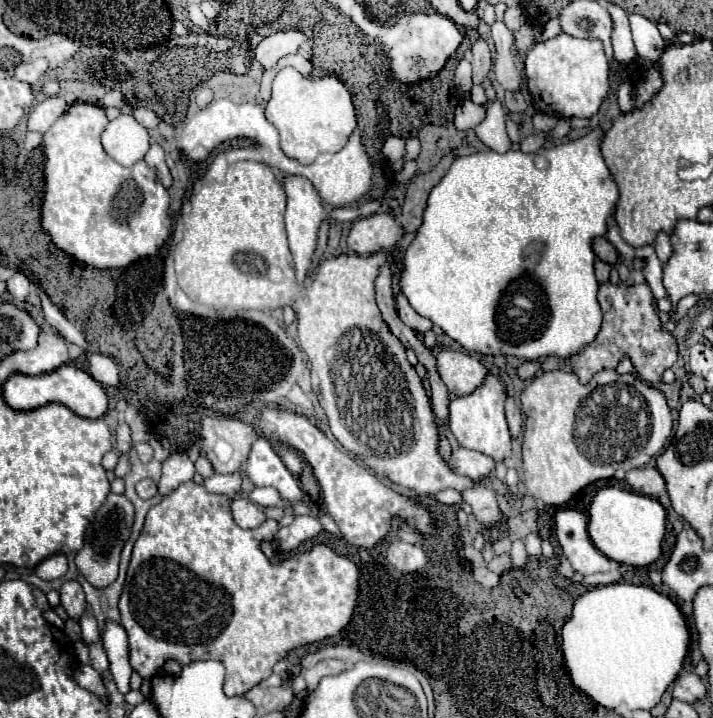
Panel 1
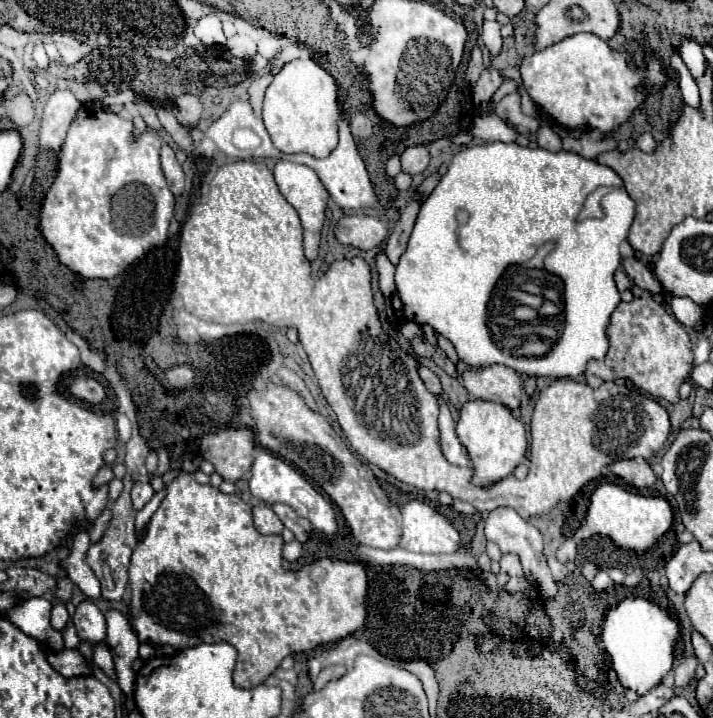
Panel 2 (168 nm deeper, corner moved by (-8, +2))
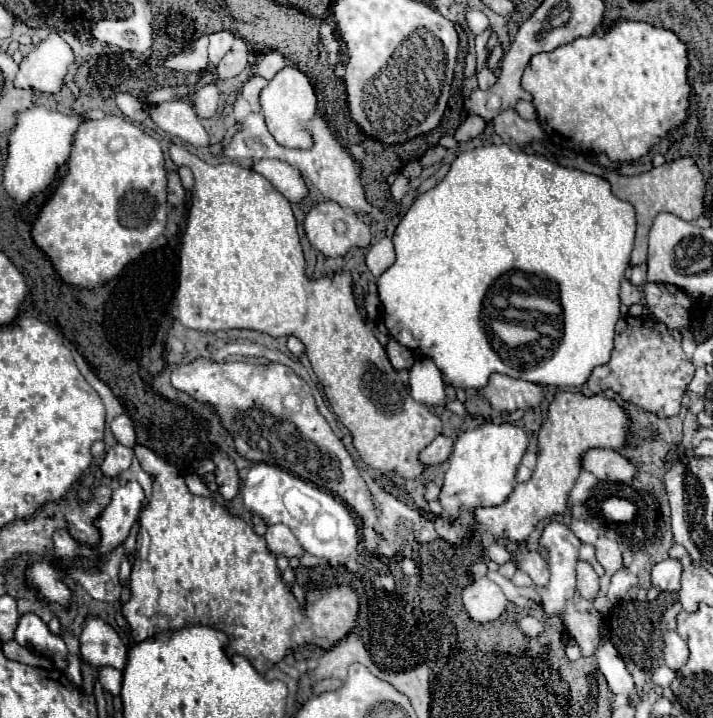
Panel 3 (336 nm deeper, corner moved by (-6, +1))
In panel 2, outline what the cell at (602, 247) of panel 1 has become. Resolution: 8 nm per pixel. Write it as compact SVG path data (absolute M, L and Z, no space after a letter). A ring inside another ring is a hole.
M637 258L625 260L625 262L623 262L623 266L625 266L625 270L627 270L629 278L631 278L639 288L643 288L643 290L647 290L647 292L651 292L651 294L667 296L667 292L663 290L661 282L653 278L653 272L651 272L651 268L649 268L649 266L641 264Z

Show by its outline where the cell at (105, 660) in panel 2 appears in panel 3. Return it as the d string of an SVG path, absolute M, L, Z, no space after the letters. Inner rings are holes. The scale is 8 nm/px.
M101 667L99 669L99 681L103 685L105 691L109 691L111 695L119 695L121 693L121 671L115 667Z

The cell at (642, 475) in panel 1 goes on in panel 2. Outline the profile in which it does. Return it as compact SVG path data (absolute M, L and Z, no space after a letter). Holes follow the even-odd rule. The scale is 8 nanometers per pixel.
M631 458L631 460L617 460L607 466L609 472L623 478L625 482L637 486L637 488L649 488L655 484L655 472L643 458Z

